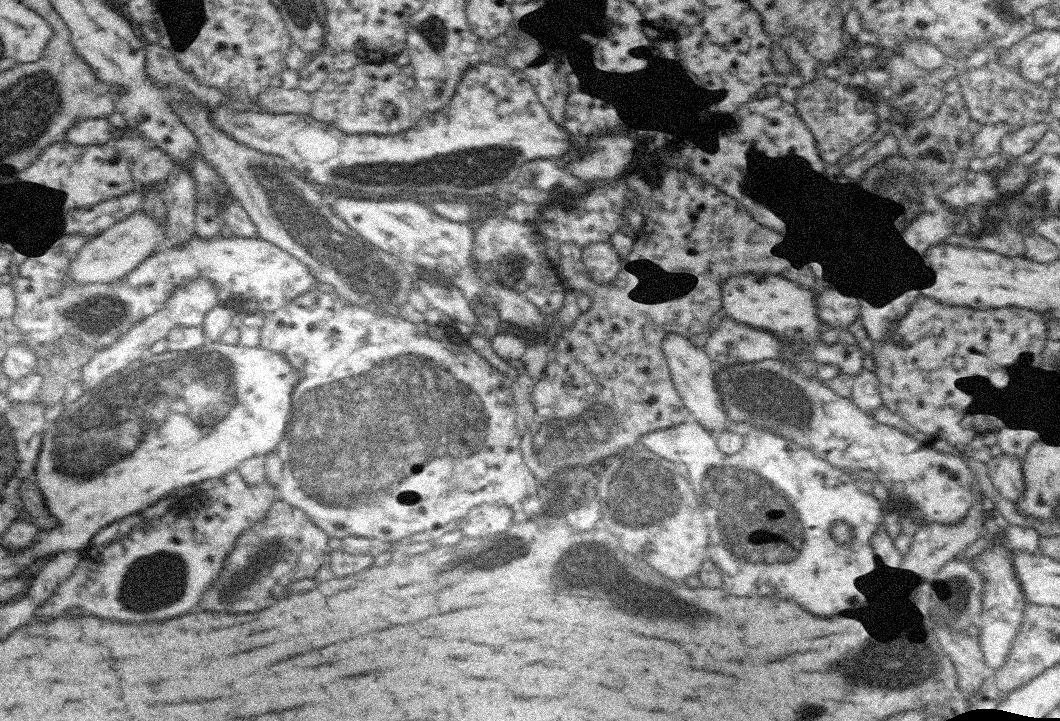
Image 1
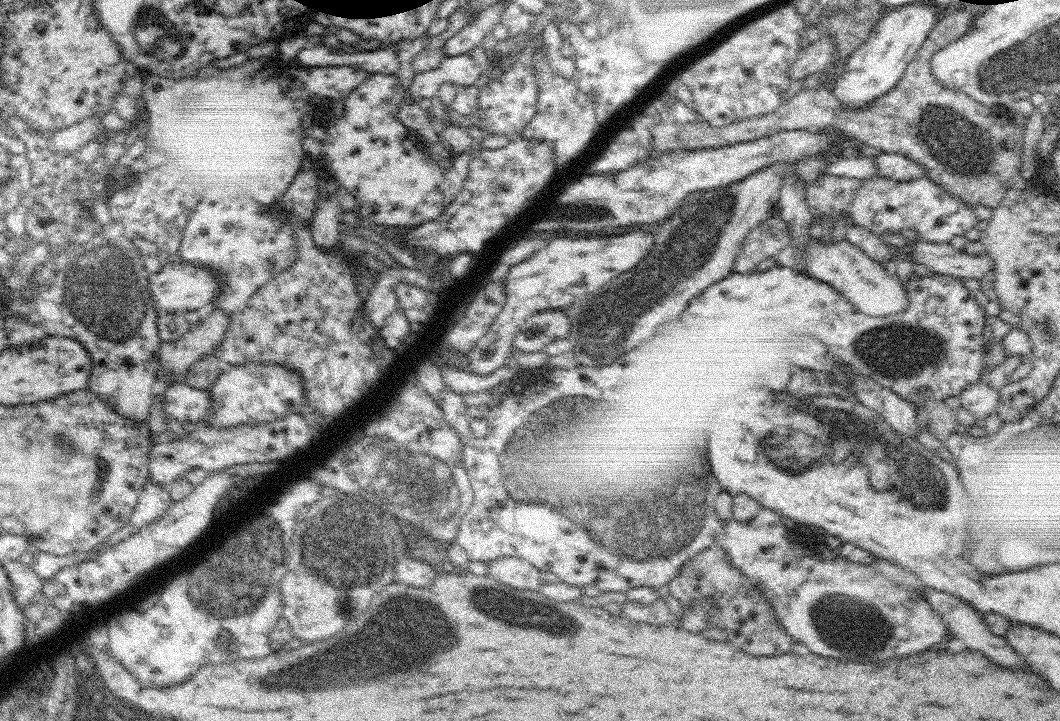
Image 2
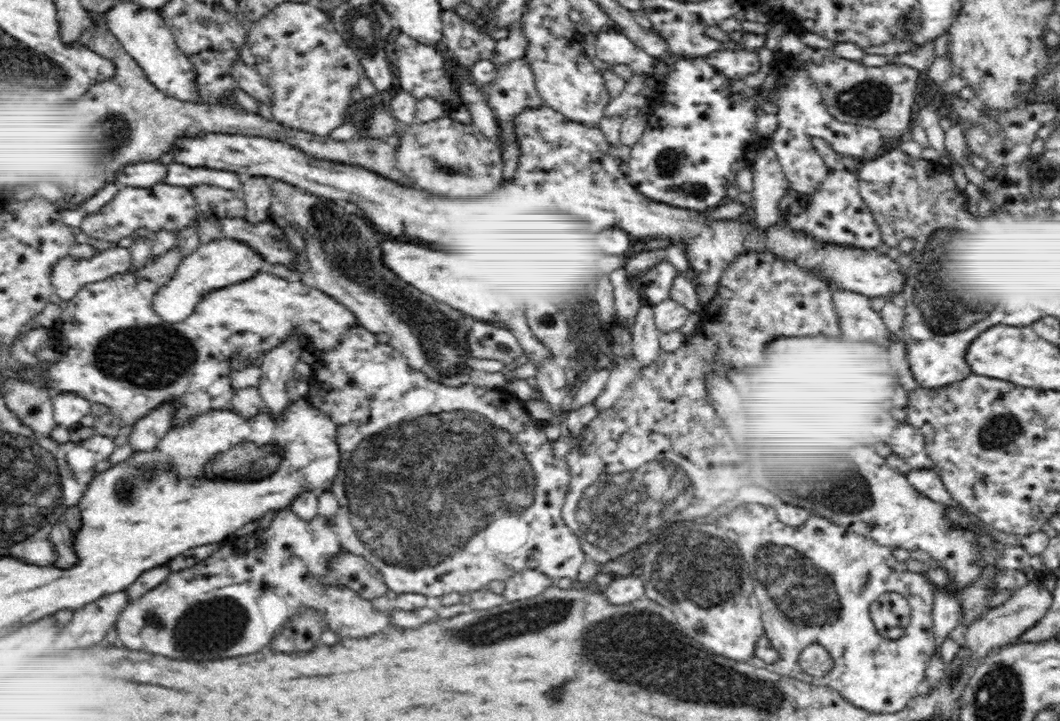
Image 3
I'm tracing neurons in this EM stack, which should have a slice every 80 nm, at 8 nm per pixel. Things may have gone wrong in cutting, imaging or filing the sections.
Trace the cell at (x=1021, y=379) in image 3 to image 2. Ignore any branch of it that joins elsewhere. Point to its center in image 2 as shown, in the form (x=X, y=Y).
(x=38, y=371)

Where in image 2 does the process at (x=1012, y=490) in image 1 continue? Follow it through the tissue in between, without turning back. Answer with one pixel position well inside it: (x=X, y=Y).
(x=24, y=583)

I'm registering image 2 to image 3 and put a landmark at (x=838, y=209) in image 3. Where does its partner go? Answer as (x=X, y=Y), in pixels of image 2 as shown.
(x=228, y=217)

